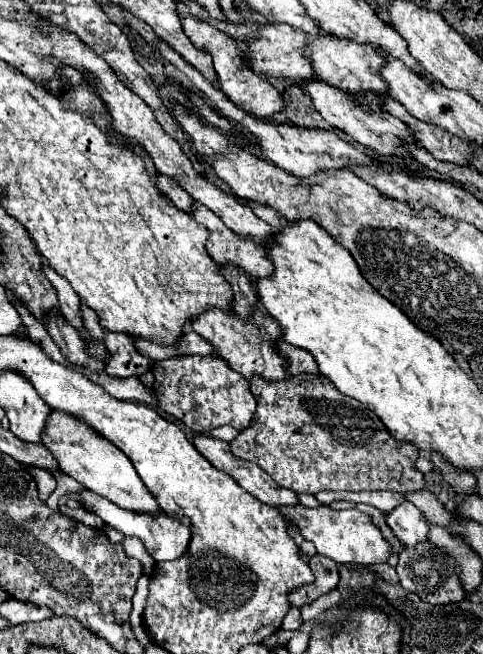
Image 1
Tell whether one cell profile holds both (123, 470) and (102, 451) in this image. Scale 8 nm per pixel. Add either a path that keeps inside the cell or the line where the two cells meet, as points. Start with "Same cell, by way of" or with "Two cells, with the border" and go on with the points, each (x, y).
Same cell, by way of (115, 459)

